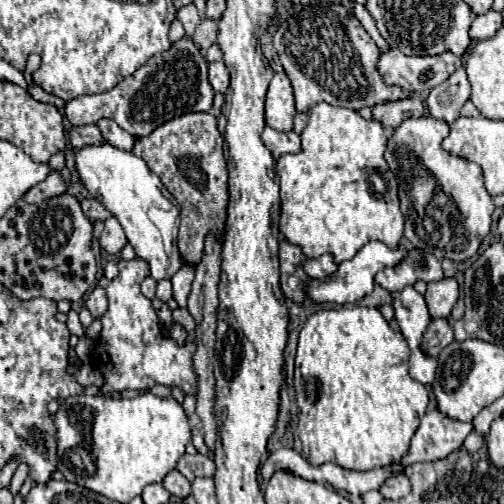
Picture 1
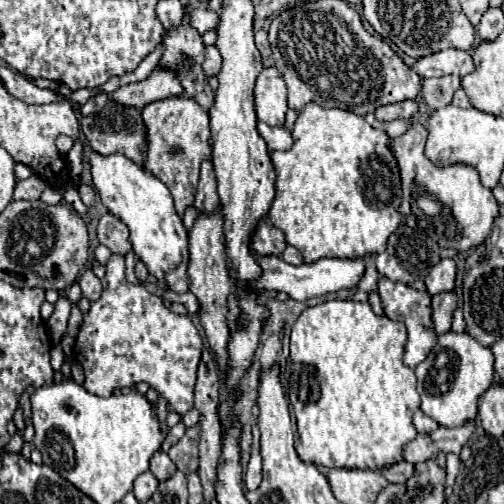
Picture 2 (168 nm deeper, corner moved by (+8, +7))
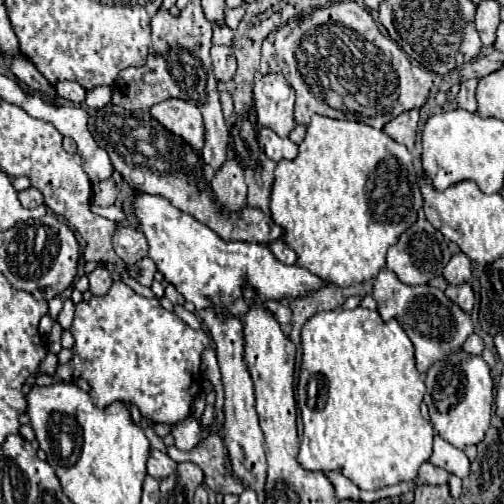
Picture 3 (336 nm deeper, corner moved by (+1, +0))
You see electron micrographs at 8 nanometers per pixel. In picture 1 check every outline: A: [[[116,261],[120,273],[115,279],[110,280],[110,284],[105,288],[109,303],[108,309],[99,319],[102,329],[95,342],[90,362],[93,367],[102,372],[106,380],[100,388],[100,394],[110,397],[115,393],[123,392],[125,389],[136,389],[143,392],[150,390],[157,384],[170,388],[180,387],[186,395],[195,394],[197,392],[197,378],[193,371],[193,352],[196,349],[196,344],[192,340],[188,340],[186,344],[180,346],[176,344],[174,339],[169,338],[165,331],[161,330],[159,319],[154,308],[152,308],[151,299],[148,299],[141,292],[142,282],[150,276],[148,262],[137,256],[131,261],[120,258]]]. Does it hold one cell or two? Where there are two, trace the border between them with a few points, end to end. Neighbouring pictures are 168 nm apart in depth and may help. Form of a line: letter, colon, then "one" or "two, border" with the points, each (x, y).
A: one

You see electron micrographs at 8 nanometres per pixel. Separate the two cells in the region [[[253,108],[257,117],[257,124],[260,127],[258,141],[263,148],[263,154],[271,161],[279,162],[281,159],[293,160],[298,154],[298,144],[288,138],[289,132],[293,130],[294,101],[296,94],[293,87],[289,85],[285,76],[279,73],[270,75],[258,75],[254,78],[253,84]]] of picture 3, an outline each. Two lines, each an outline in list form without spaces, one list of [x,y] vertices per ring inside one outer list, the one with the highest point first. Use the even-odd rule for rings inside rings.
[[[279,73],[258,75],[253,84],[253,108],[260,128],[268,127],[279,137],[288,137],[294,121],[296,94],[285,76]]]
[[[268,127],[260,128],[258,141],[263,148],[263,154],[271,161],[279,162],[281,159],[293,160],[298,154],[298,144],[288,137],[279,137]]]

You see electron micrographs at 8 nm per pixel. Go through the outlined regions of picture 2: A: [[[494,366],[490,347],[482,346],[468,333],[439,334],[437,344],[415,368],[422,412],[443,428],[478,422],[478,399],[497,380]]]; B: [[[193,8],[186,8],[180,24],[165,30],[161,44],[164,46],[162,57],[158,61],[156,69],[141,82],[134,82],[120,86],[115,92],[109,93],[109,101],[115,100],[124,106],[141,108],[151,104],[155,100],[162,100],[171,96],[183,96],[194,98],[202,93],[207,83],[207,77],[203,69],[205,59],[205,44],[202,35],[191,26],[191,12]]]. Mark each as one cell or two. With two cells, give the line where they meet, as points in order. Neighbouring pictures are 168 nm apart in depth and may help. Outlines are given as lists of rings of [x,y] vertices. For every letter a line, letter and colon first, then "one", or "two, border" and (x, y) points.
A: one
B: two, border (157, 67), (169, 69), (175, 75), (182, 89), (181, 94)

